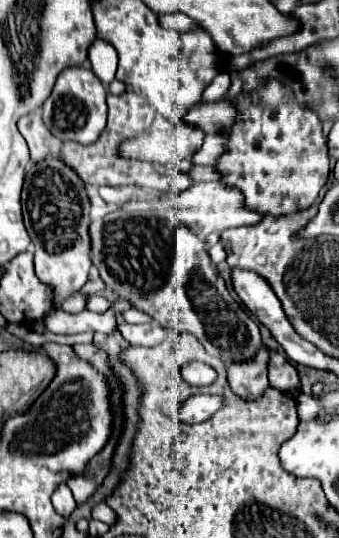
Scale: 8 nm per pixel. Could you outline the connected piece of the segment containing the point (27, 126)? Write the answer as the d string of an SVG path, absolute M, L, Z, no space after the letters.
M41 110L21 116L21 120L17 122L17 128L31 150L31 160L33 162L45 160L45 156L49 154L47 140L51 138L51 132L45 128L45 124L41 120Z

